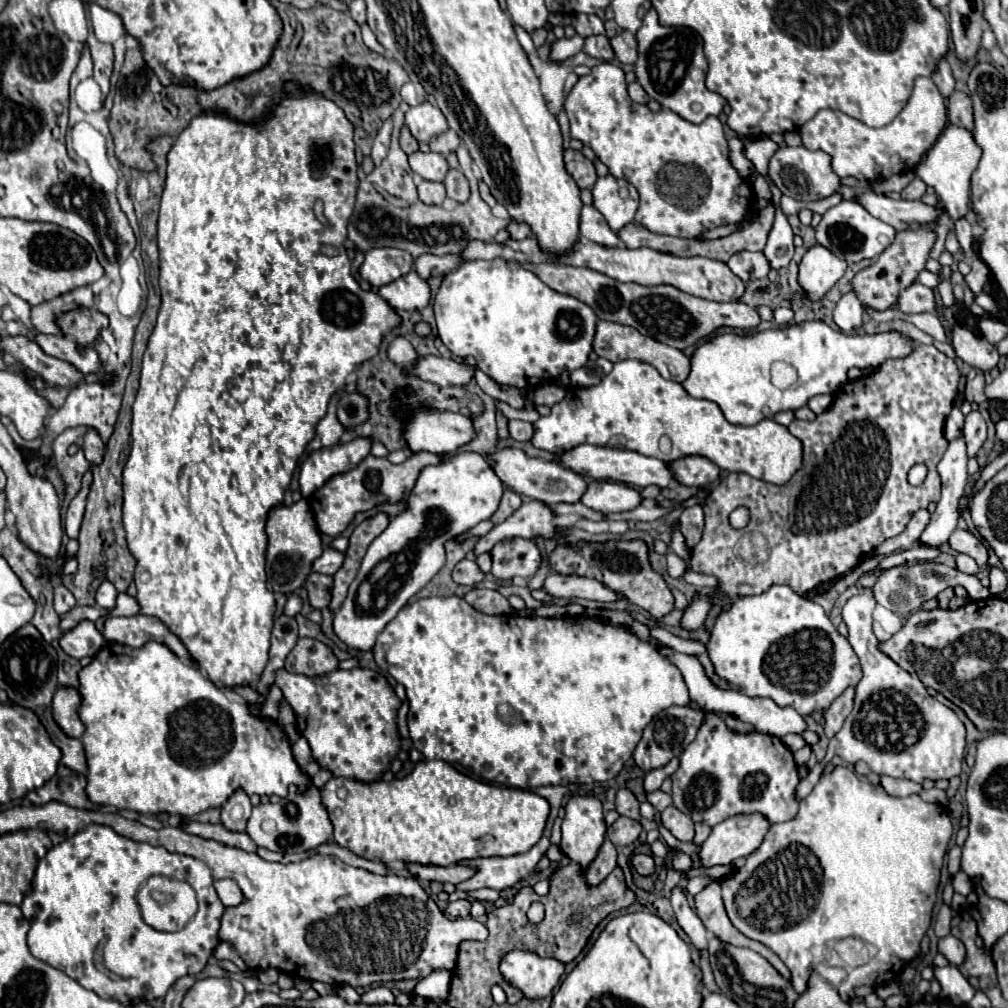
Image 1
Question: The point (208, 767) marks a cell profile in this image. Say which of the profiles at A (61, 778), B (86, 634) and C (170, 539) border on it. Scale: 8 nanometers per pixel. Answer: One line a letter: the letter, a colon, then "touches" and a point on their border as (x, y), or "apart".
A: touches (87, 795)
B: touches (100, 648)
C: touches (207, 677)

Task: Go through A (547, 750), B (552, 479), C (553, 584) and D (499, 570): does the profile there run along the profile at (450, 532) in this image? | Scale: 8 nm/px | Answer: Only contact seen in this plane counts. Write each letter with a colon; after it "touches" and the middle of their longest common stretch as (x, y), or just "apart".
A: touches (388, 622)
B: touches (495, 471)
C: apart
D: apart

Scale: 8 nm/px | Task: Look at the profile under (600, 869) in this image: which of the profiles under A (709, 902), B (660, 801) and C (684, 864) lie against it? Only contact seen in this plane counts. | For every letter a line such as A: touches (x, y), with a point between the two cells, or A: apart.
A: apart
B: apart
C: apart

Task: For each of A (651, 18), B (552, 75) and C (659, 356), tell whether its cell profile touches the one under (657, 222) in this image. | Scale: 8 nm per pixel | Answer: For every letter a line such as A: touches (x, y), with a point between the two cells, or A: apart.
A: touches (685, 118)
B: touches (567, 116)
C: apart

